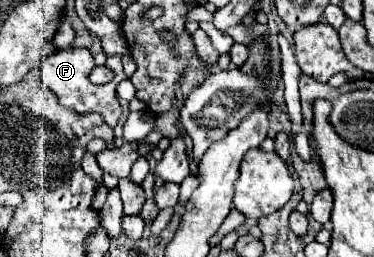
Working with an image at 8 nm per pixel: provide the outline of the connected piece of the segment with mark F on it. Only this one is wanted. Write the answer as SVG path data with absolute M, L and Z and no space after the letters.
M70 47L70 49L60 49L54 51L42 65L42 81L46 83L48 89L52 89L58 95L60 105L74 109L78 113L100 113L104 117L104 121L110 127L116 127L118 117L122 113L122 107L118 105L118 95L116 95L117 85L126 79L124 69L122 69L122 61L120 57L112 57L106 61L106 65L114 71L114 79L111 84L107 83L105 86L92 85L88 81L88 73L94 69L94 57L90 53L90 49L86 47Z

